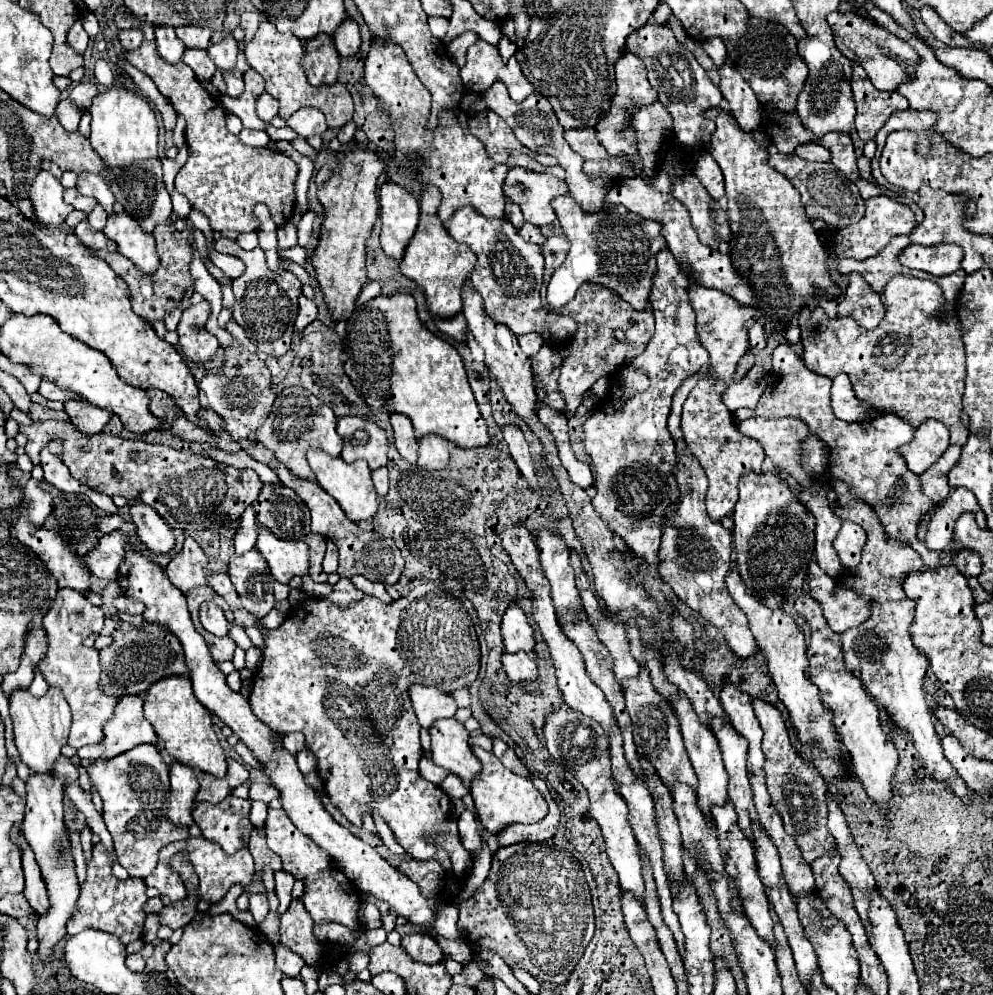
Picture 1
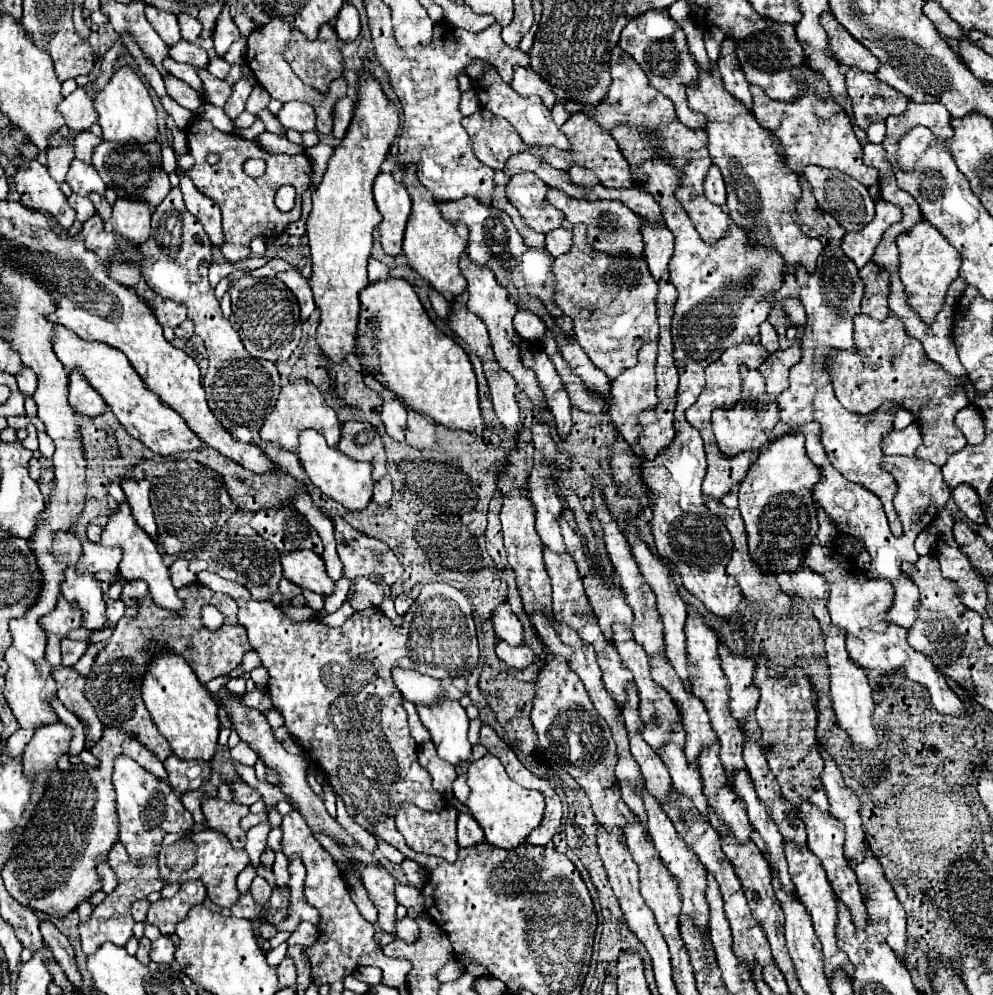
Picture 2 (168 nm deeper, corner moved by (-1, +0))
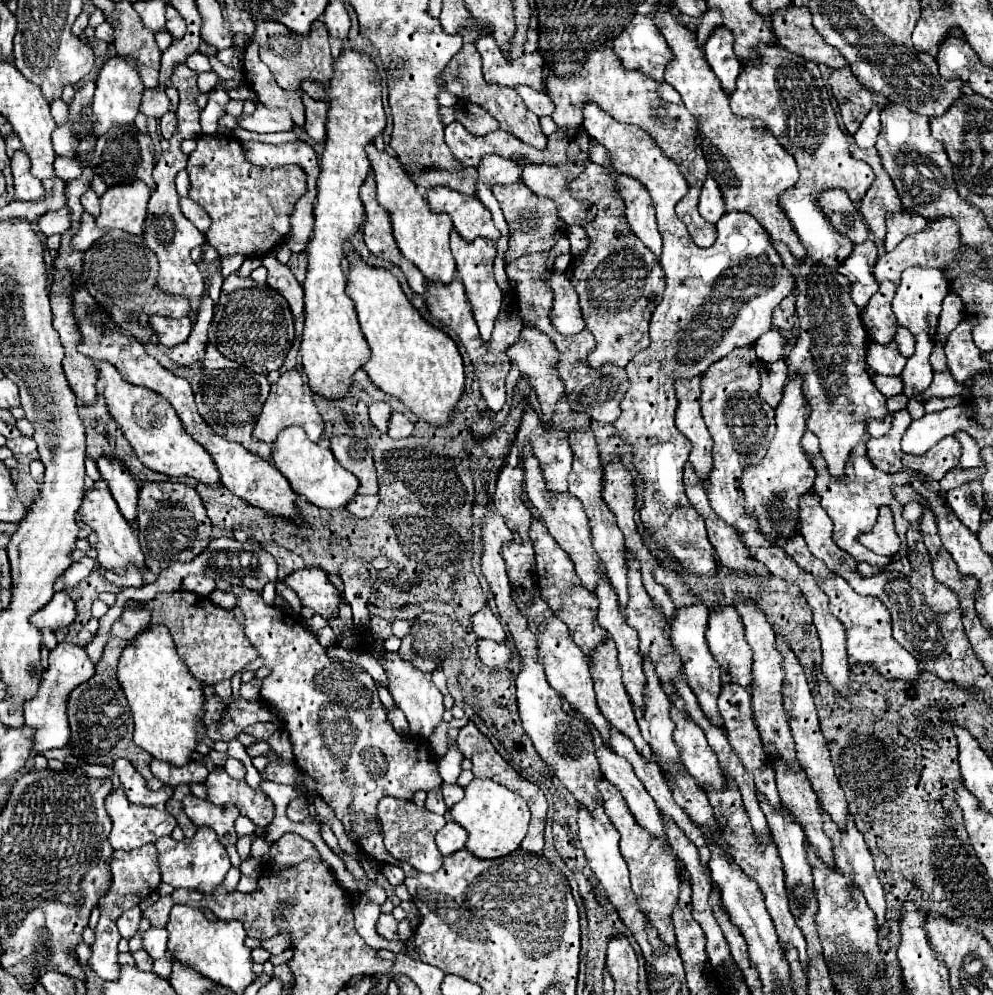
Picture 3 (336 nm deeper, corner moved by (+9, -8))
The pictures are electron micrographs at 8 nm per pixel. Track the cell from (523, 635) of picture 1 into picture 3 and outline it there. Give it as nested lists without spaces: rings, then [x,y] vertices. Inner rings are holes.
[[[483,607],[475,615],[471,615],[471,625],[475,625],[473,633],[479,639],[491,639],[491,641],[499,641],[499,643],[505,641],[505,629],[503,629],[501,621],[491,613],[489,607]]]

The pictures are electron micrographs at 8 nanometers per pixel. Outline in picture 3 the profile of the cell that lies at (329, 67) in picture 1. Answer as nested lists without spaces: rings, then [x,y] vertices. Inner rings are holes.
[[[257,21],[255,35],[251,37],[253,43],[259,45],[261,61],[271,69],[275,83],[285,91],[297,91],[303,79],[315,79],[321,83],[329,83],[333,77],[333,57],[329,51],[329,33],[323,21],[315,21],[309,35],[297,35],[289,31],[285,25],[277,21]]]

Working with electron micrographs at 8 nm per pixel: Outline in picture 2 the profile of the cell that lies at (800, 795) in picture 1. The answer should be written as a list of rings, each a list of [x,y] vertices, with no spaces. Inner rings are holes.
[[[759,663],[753,683],[761,693],[755,711],[755,719],[763,731],[761,747],[767,757],[769,769],[775,773],[775,779],[781,785],[783,797],[793,805],[797,815],[801,815],[799,805],[803,803],[817,805],[823,813],[829,813],[829,801],[819,781],[823,771],[823,759],[815,739],[817,711],[811,699],[809,681],[803,675],[797,675],[795,679],[771,679],[765,671],[765,663]]]

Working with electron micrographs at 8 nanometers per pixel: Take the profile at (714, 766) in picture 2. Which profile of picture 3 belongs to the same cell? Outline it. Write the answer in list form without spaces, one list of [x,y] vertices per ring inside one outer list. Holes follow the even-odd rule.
[[[671,707],[671,719],[675,723],[673,741],[681,751],[681,761],[687,771],[697,779],[703,789],[707,789],[707,783],[711,783],[713,789],[721,789],[725,779],[717,755],[709,747],[703,731],[691,719],[687,719],[683,711],[675,707]]]

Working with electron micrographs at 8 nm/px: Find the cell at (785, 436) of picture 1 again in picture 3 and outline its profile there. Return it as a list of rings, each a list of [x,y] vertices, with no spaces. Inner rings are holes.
[[[807,431],[803,435],[803,449],[807,451],[813,467],[817,469],[817,481],[813,485],[815,493],[819,493],[819,499],[821,499],[821,505],[823,509],[827,511],[827,515],[833,519],[835,523],[835,531],[833,531],[833,541],[837,543],[837,547],[841,547],[843,551],[847,551],[857,563],[861,561],[867,561],[871,565],[879,565],[879,567],[885,567],[890,564],[893,557],[881,557],[881,555],[875,555],[873,551],[867,551],[867,547],[863,547],[861,543],[857,543],[857,535],[865,533],[865,531],[871,531],[871,527],[875,525],[875,517],[877,517],[877,509],[879,505],[889,505],[893,509],[893,515],[895,515],[895,529],[897,535],[901,539],[905,539],[905,531],[907,531],[907,523],[901,515],[903,511],[903,505],[893,497],[892,487],[895,485],[909,484],[914,477],[920,477],[923,479],[923,475],[919,472],[911,469],[905,469],[900,473],[886,474],[883,471],[873,467],[869,457],[867,457],[867,447],[865,447],[867,439],[861,439],[861,443],[857,443],[849,455],[849,465],[845,469],[845,475],[841,479],[835,479],[829,475],[827,471],[827,463],[825,459],[821,457],[821,451],[819,451],[819,439],[815,437],[815,433]]]

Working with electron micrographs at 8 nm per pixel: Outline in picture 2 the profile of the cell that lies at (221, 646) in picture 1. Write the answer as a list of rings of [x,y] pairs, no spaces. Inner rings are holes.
[[[199,583],[179,589],[179,597],[187,603],[187,611],[183,615],[175,615],[173,611],[163,611],[161,607],[155,607],[149,595],[143,601],[137,601],[139,613],[135,617],[119,619],[113,635],[107,639],[105,649],[99,651],[99,655],[95,657],[91,673],[87,675],[87,699],[95,707],[101,723],[131,731],[131,735],[143,741],[145,747],[155,751],[161,759],[167,759],[171,749],[167,747],[163,735],[159,735],[159,731],[151,723],[151,717],[147,715],[145,703],[141,699],[143,675],[157,651],[177,653],[185,657],[185,661],[197,673],[199,681],[207,683],[219,675],[233,671],[241,663],[243,653],[251,649],[251,645],[247,643],[247,633],[237,623],[237,603],[231,597],[215,593]],[[205,603],[217,605],[221,609],[225,617],[221,629],[209,631],[203,627],[199,607],[203,607]]]

